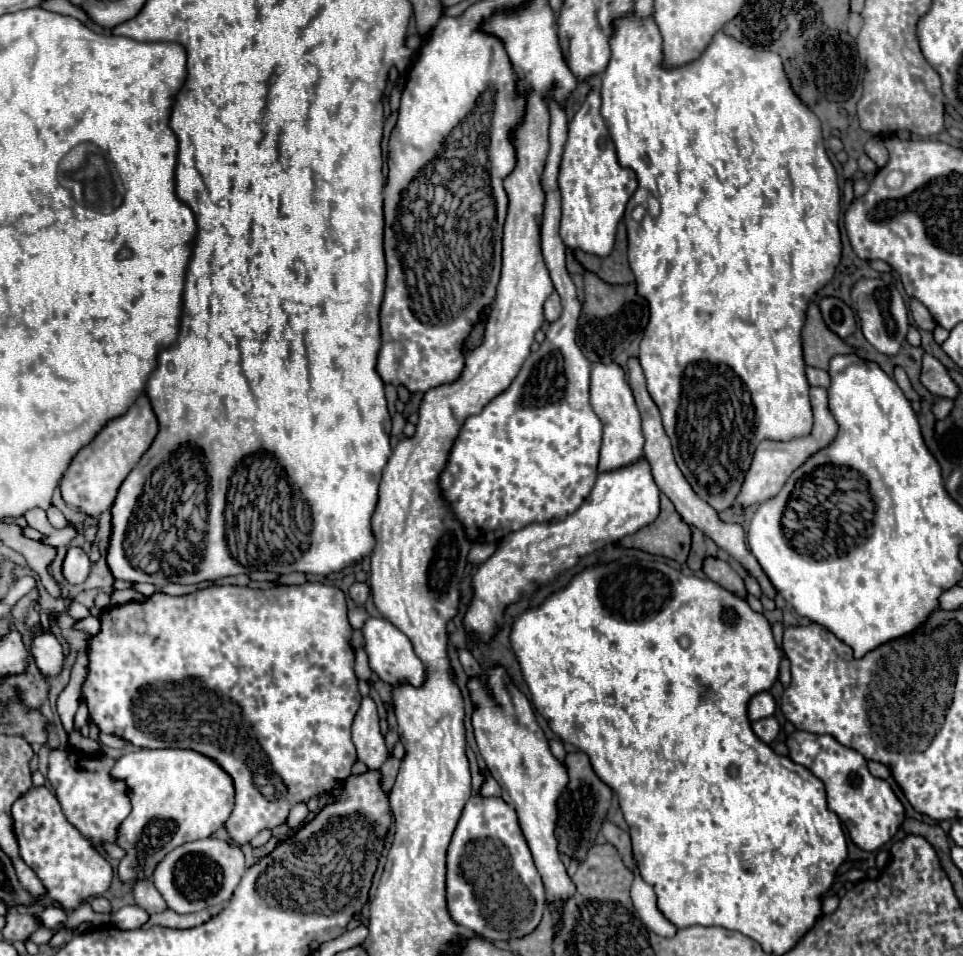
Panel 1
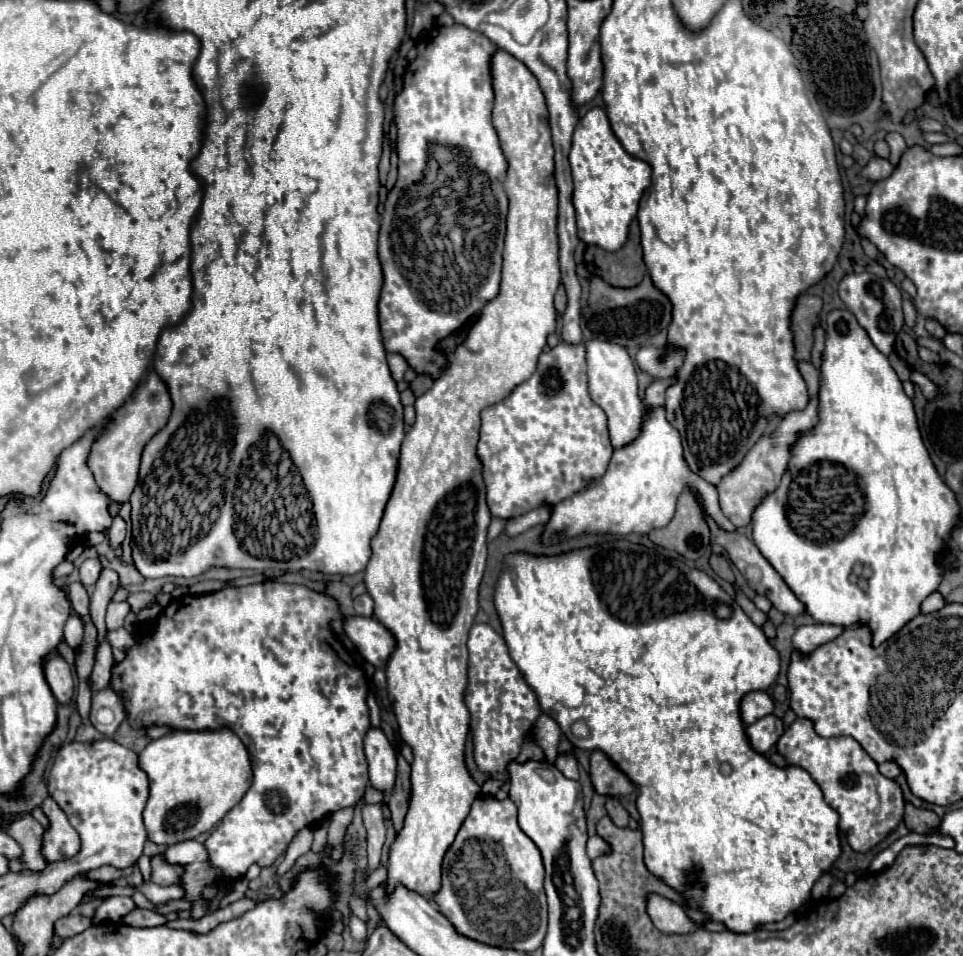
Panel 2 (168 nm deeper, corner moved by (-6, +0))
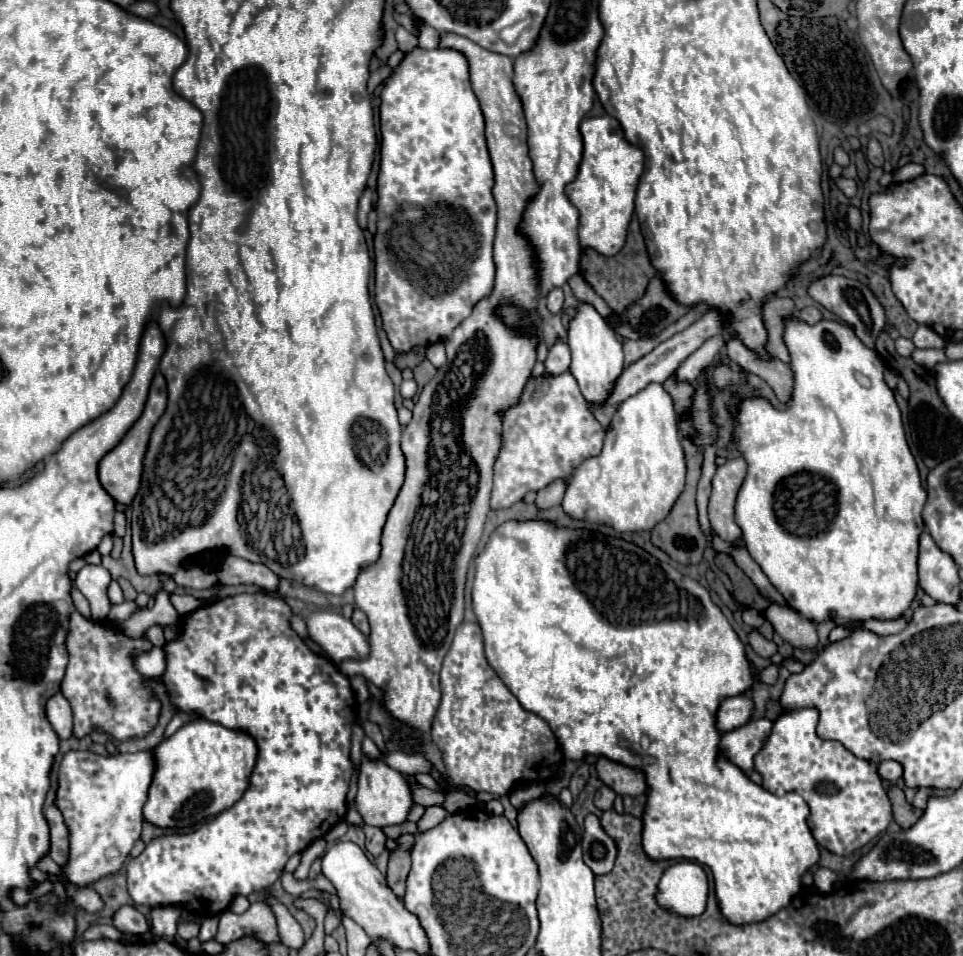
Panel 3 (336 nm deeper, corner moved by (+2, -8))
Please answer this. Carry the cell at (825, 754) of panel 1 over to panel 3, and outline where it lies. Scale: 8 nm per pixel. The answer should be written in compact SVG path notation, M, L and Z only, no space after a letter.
M797 708L783 712L771 728L761 750L755 754L755 770L763 776L763 788L775 796L783 796L787 792L797 792L805 798L809 806L807 824L813 832L813 838L819 846L827 848L833 854L851 854L853 850L871 842L877 834L881 834L889 822L893 820L891 802L887 798L885 788L881 786L881 778L877 774L877 766L867 760L857 758L851 754L841 742L837 740L823 740L817 736L817 722L819 710L817 708Z

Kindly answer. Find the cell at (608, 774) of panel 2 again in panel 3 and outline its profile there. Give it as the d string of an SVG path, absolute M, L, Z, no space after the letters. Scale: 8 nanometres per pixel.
M599 758L597 774L607 786L611 786L621 796L639 796L647 792L645 774L637 768L623 766L609 758Z

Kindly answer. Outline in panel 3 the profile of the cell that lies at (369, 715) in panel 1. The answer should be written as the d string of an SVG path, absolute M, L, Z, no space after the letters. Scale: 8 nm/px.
M367 756L361 758L361 774L359 774L359 790L355 796L355 808L361 814L363 822L367 826L397 826L403 824L411 812L413 806L413 796L409 784L403 780L403 776L389 768L383 762L371 762Z

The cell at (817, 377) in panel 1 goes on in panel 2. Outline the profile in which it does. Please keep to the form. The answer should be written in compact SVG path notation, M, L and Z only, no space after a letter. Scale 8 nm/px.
M799 362L799 370L801 370L801 376L807 384L807 390L809 390L809 396L815 396L819 392L819 372L817 368L809 362Z

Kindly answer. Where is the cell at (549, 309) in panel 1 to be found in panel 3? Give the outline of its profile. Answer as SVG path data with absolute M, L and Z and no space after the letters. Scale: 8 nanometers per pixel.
M553 288L549 294L547 294L547 308L557 314L561 312L561 306L563 306L563 290L561 288Z

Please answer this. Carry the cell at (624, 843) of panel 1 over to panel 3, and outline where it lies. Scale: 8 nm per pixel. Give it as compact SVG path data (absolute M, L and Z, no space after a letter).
M609 786L599 788L599 790L595 792L595 798L593 798L595 806L597 806L597 808L601 808L601 810L611 808L611 806L613 806L613 800L615 800L615 792L613 792Z

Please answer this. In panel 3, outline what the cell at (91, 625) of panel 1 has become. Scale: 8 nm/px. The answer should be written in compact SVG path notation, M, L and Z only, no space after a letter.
M153 648L149 652L143 652L135 660L135 668L139 672L165 672L165 652L163 652L163 648Z

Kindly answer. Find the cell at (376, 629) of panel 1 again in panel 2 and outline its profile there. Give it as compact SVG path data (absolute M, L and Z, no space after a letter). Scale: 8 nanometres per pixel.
M363 616L347 618L345 634L353 640L363 658L375 668L387 666L397 644L393 634L375 618L363 618Z

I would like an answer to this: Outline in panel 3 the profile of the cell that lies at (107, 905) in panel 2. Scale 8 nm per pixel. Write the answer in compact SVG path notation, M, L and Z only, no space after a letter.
M133 906L119 908L115 912L115 916L113 916L113 926L117 930L121 930L123 934L135 934L135 936L145 934L149 930L145 916L137 908L133 908Z

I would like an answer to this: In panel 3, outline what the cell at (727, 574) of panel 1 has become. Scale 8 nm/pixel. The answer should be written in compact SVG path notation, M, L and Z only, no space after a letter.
M751 632L749 634L749 644L761 658L771 658L773 654L777 654L777 644L765 640L759 632Z

